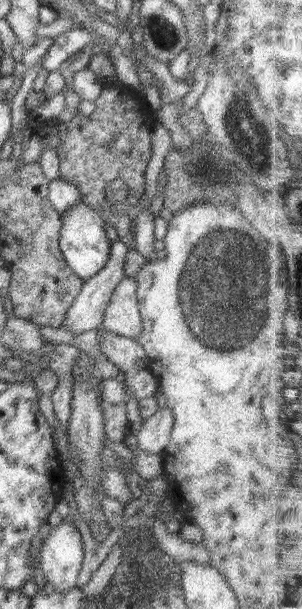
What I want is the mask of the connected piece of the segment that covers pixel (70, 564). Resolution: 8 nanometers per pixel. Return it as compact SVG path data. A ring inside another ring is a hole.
M71 523L54 526L42 541L38 555L40 569L56 591L65 592L76 587L84 552L80 532Z

